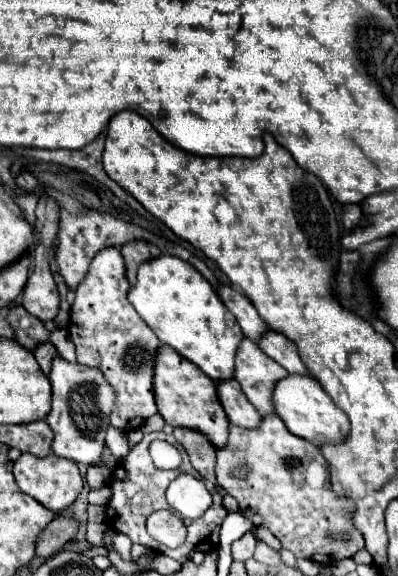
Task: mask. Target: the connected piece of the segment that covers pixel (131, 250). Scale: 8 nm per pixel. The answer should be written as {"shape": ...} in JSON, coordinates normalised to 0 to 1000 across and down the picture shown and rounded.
{"shape":[[[342,417],[342,420],[327,420],[322,427],[307,427],[307,444],[317,451],[317,479],[322,479],[322,490],[342,490],[342,469],[357,455],[367,451],[382,451],[382,448],[397,448],[407,441],[407,434],[377,420],[362,420],[362,417]]]}

